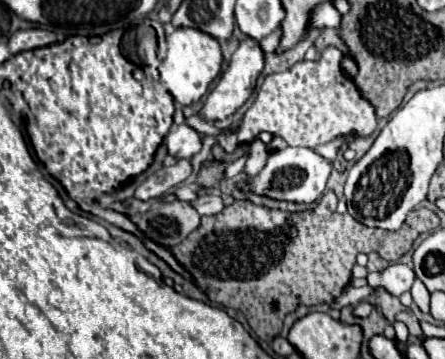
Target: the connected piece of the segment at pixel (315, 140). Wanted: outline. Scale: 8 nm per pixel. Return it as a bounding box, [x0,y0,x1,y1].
[237,47,377,147]

